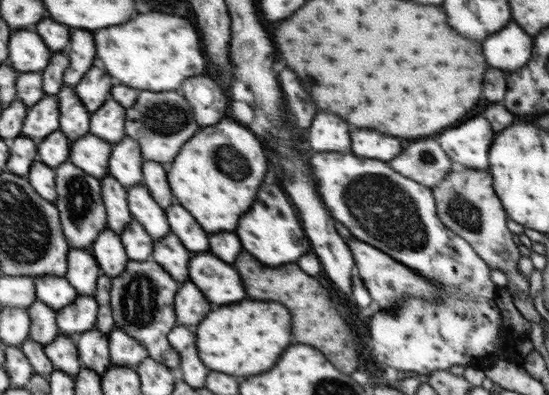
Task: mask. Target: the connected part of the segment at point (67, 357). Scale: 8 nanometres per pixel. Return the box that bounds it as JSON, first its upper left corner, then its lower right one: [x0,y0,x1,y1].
[46,334,85,376]

